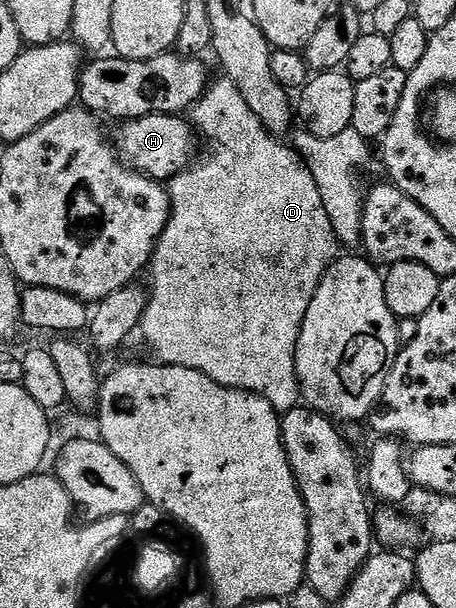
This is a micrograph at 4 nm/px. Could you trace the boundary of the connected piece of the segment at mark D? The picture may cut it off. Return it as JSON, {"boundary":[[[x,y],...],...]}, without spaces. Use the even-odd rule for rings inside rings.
{"boundary":[[[226,75],[220,76],[220,81],[212,80],[203,93],[203,98],[195,102],[189,113],[190,120],[197,130],[198,136],[207,140],[207,154],[200,156],[187,170],[172,177],[169,182],[171,194],[171,218],[165,231],[155,245],[155,253],[151,256],[149,274],[149,296],[143,316],[141,334],[151,343],[151,349],[156,353],[158,360],[164,365],[189,367],[193,371],[201,371],[209,375],[217,383],[227,389],[244,389],[250,393],[261,395],[269,399],[276,413],[282,415],[290,409],[298,409],[301,405],[299,379],[297,377],[297,339],[301,335],[301,323],[305,323],[305,315],[309,311],[309,303],[313,303],[313,295],[317,295],[317,287],[329,271],[335,258],[340,256],[341,244],[334,234],[333,226],[329,221],[325,203],[321,199],[321,192],[317,189],[317,182],[310,174],[309,167],[286,140],[280,139],[271,133],[257,119],[257,115],[245,103],[245,95],[237,91],[237,87]]]}

